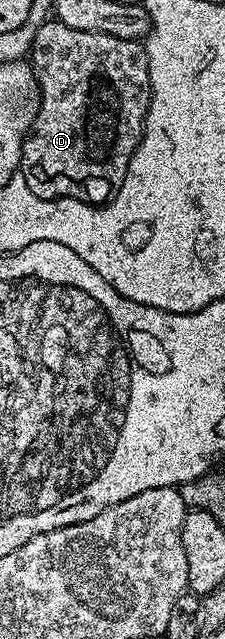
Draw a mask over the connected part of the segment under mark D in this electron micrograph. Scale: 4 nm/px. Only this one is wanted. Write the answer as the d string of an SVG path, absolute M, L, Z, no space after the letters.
M49 18L46 24L38 23L36 29L31 67L37 76L37 85L41 87L41 105L33 130L23 142L20 175L25 177L33 193L44 200L68 198L100 206L116 193L141 143L151 98L151 74L145 45L141 40L71 30L71 26L55 18Z

